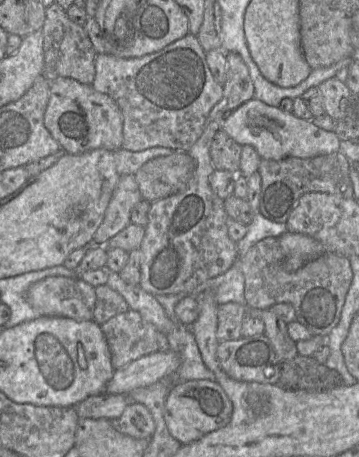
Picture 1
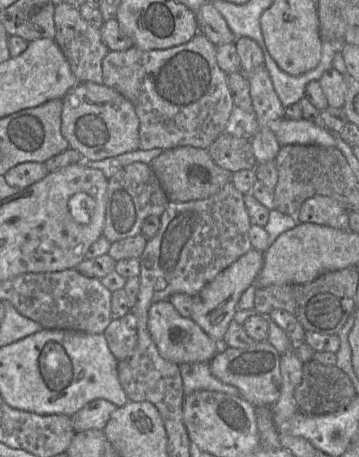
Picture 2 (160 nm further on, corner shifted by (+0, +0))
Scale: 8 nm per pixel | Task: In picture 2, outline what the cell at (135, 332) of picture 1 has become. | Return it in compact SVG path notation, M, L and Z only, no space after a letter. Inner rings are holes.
M133 312L112 320L104 331L108 347L118 362L129 358L137 345L137 319Z

